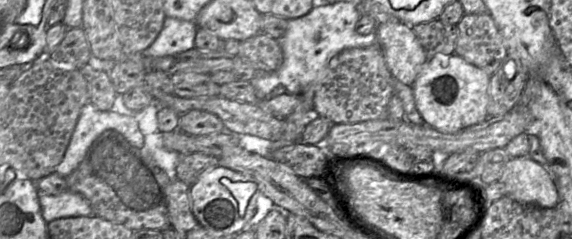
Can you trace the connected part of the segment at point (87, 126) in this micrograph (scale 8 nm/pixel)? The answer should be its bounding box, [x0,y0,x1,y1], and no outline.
[56,102,145,178]

